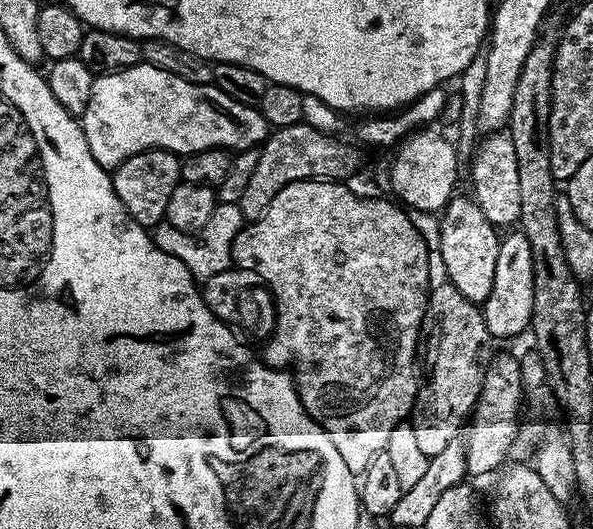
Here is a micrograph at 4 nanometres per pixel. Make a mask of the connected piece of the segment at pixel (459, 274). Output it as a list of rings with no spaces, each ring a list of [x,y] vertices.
[[[452,197],[441,212],[439,232],[441,233],[441,249],[437,256],[447,270],[446,282],[452,283],[469,301],[482,305],[489,297],[489,289],[493,289],[493,273],[497,269],[497,253],[501,242],[500,232],[481,213],[474,198],[459,199]]]

